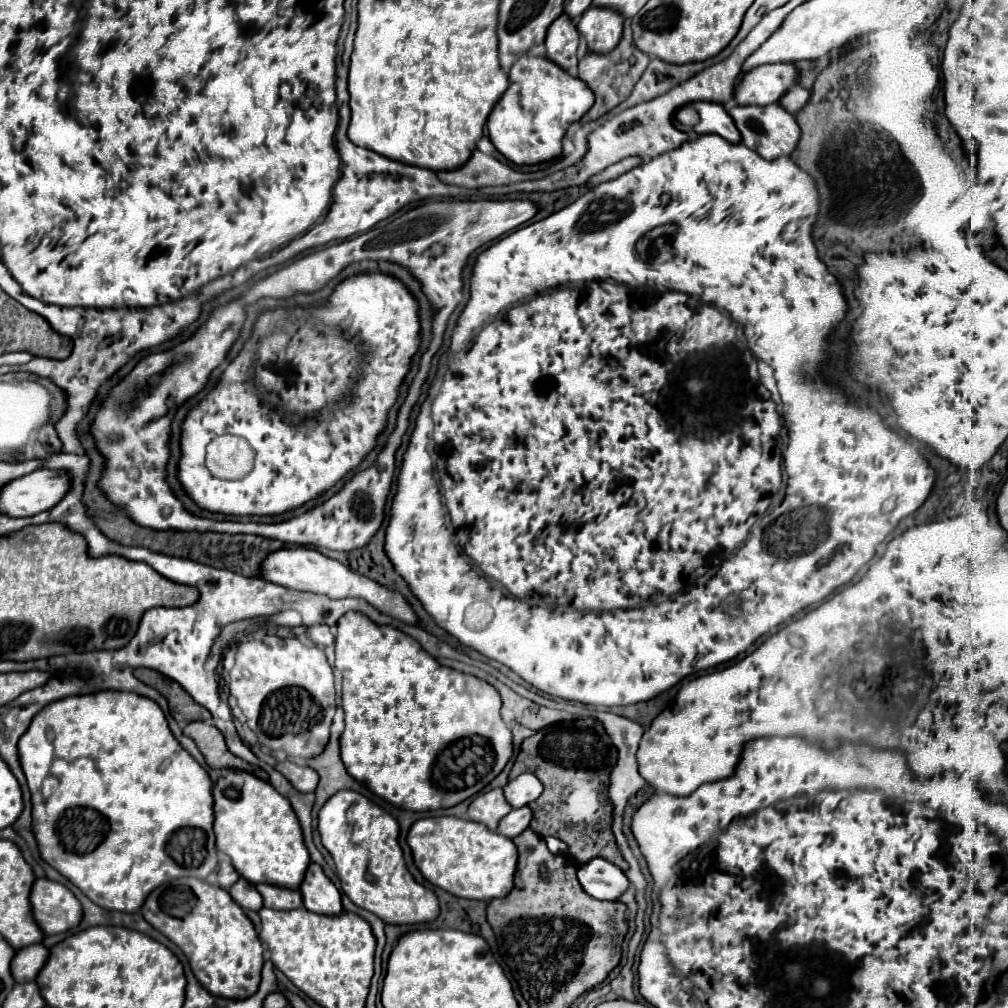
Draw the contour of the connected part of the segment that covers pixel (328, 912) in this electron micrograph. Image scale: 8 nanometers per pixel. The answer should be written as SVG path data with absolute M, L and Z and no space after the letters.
M310 864L306 870L306 876L300 884L304 908L316 914L324 916L338 916L342 914L340 904L340 892L338 888L326 878L322 868L318 864Z

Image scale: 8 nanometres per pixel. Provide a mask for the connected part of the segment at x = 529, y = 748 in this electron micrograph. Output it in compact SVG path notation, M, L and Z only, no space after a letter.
M580 718L546 726L534 736L526 738L512 766L510 776L532 772L544 784L542 796L528 804L534 812L530 828L534 828L538 836L554 836L568 844L568 856L578 864L586 864L594 856L602 856L616 864L620 870L628 868L616 846L614 834L598 836L594 832L594 822L598 818L612 820L608 784L616 760L618 752L614 744L610 744L610 736L606 736L602 724L596 718Z

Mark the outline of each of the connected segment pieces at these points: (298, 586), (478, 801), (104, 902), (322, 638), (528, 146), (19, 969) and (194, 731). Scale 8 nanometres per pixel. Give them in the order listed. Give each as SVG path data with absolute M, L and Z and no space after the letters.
M280 548L280 550L274 550L270 552L262 566L260 566L260 576L268 582L274 582L274 584L280 584L280 586L286 586L286 588L292 588L292 590L302 590L302 592L314 592L314 594L326 594L330 598L348 598L348 596L354 596L354 598L364 598L368 600L374 608L378 608L380 612L392 616L392 618L398 618L398 620L404 620L408 624L416 624L416 616L410 608L410 604L404 600L402 594L398 592L392 592L380 584L376 584L374 580L366 578L366 576L360 576L352 570L348 570L344 564L320 554L318 550L314 548Z
M494 788L494 790L488 790L488 792L482 792L478 794L470 806L468 806L468 812L466 812L466 818L468 820L474 820L474 822L482 822L486 828L494 830L498 828L498 822L510 812L510 804L504 800L504 794L502 794L502 788Z
M96 692L96 694L84 694L84 696L70 696L52 702L50 706L42 708L22 740L18 742L20 762L28 780L28 788L32 792L32 830L40 846L40 856L56 868L62 876L66 876L74 886L78 886L94 904L106 910L118 910L134 914L142 908L146 896L162 886L164 882L170 882L174 878L202 878L218 866L216 860L216 842L214 842L214 798L212 798L212 782L208 778L208 772L178 744L178 740L172 736L166 716L160 710L160 706L144 696L138 696L134 692Z
M322 624L320 626L310 626L306 634L318 646L332 646L334 644L334 636L332 636L328 626L322 626Z
M522 54L510 70L508 90L498 100L498 104L494 106L494 110L488 118L488 134L490 134L492 144L498 148L498 152L502 156L506 156L510 162L514 162L514 164L540 164L540 162L560 156L562 138L564 138L568 126L578 122L592 106L594 106L594 92L590 92L590 88L586 88L586 84L582 84L582 80L570 76L566 70L562 70L560 66L556 66L548 58Z
M32 944L16 952L12 960L12 976L16 982L36 980L38 972L42 970L42 964L46 964L48 948L44 944Z
M190 722L184 726L184 734L196 742L200 752L204 754L210 768L222 770L222 768L234 768L234 770L246 770L250 772L250 764L234 756L224 742L224 736L218 728L214 728L208 722Z

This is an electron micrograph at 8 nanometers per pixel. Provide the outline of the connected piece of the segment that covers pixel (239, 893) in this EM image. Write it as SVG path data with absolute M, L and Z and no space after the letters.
M240 878L228 892L230 892L230 896L234 898L234 902L236 902L238 906L242 906L246 912L248 912L248 910L258 912L258 910L262 908L262 896L260 896L260 892L256 890L254 884L250 884L250 882L244 880L244 878Z

